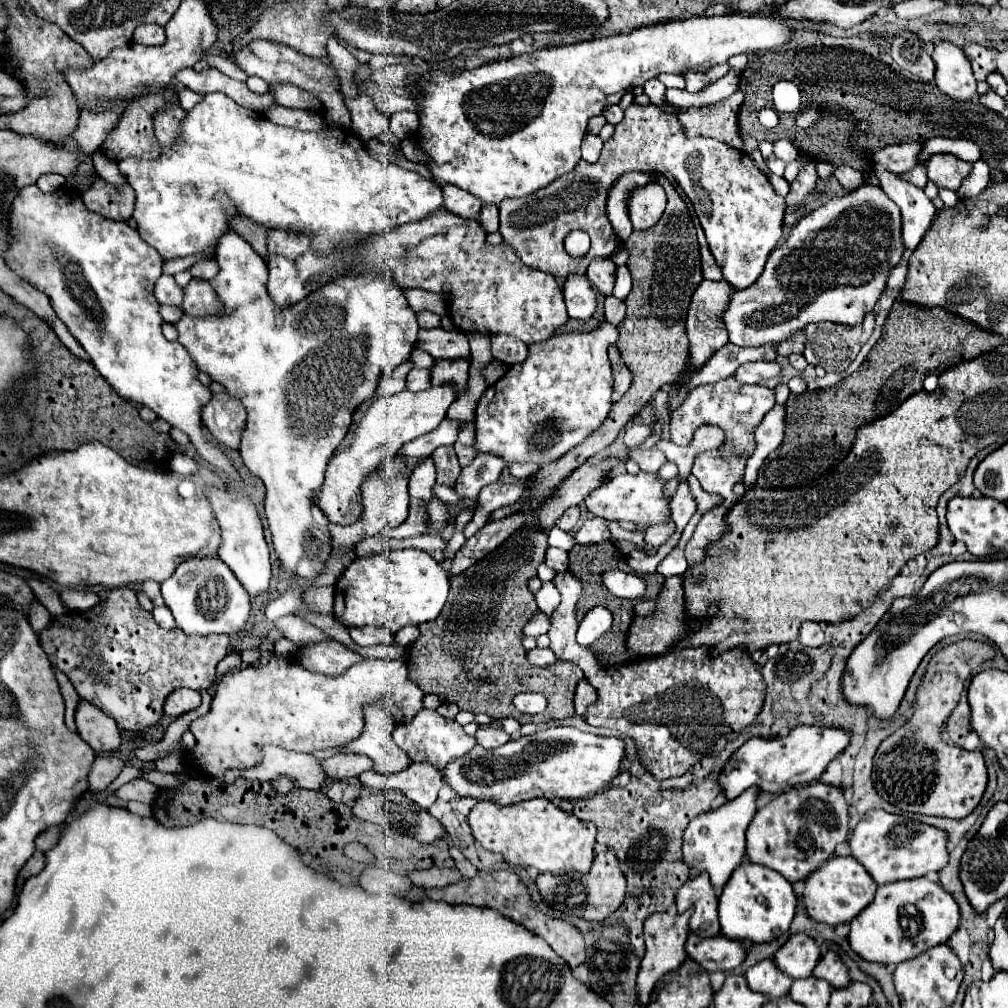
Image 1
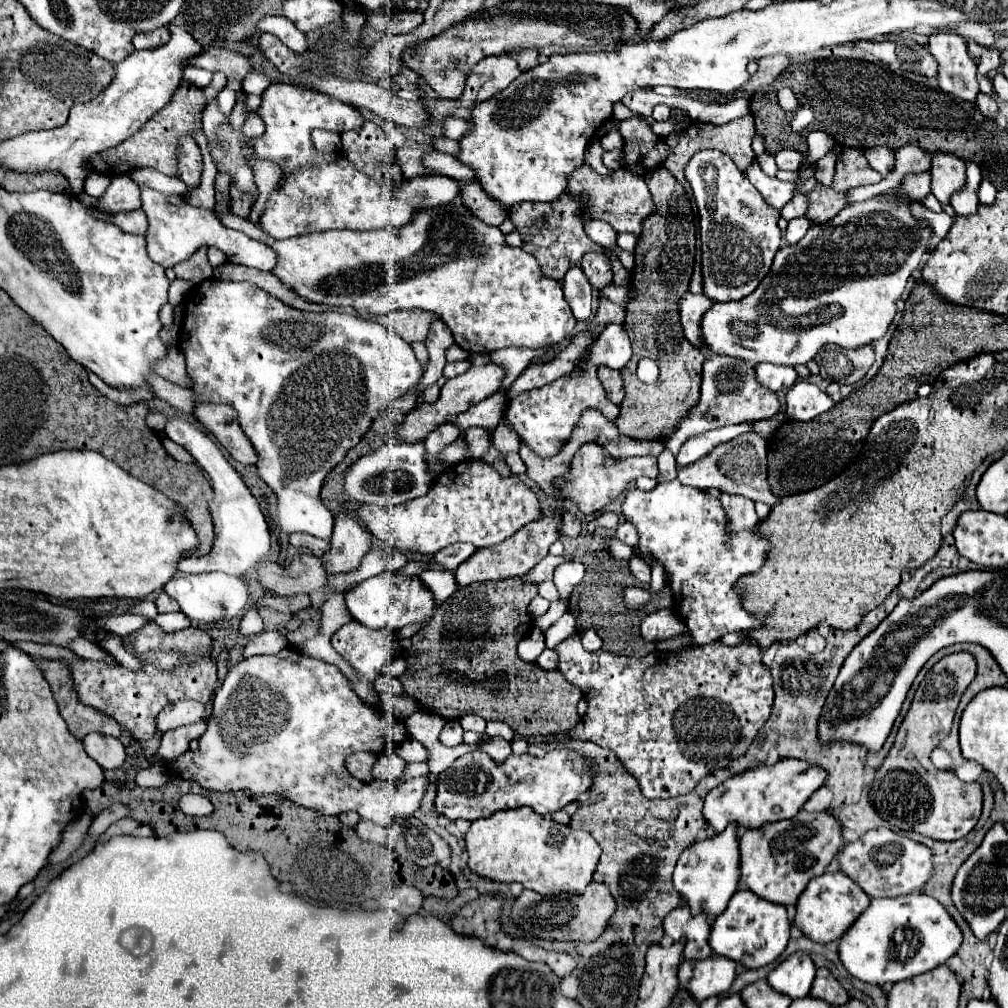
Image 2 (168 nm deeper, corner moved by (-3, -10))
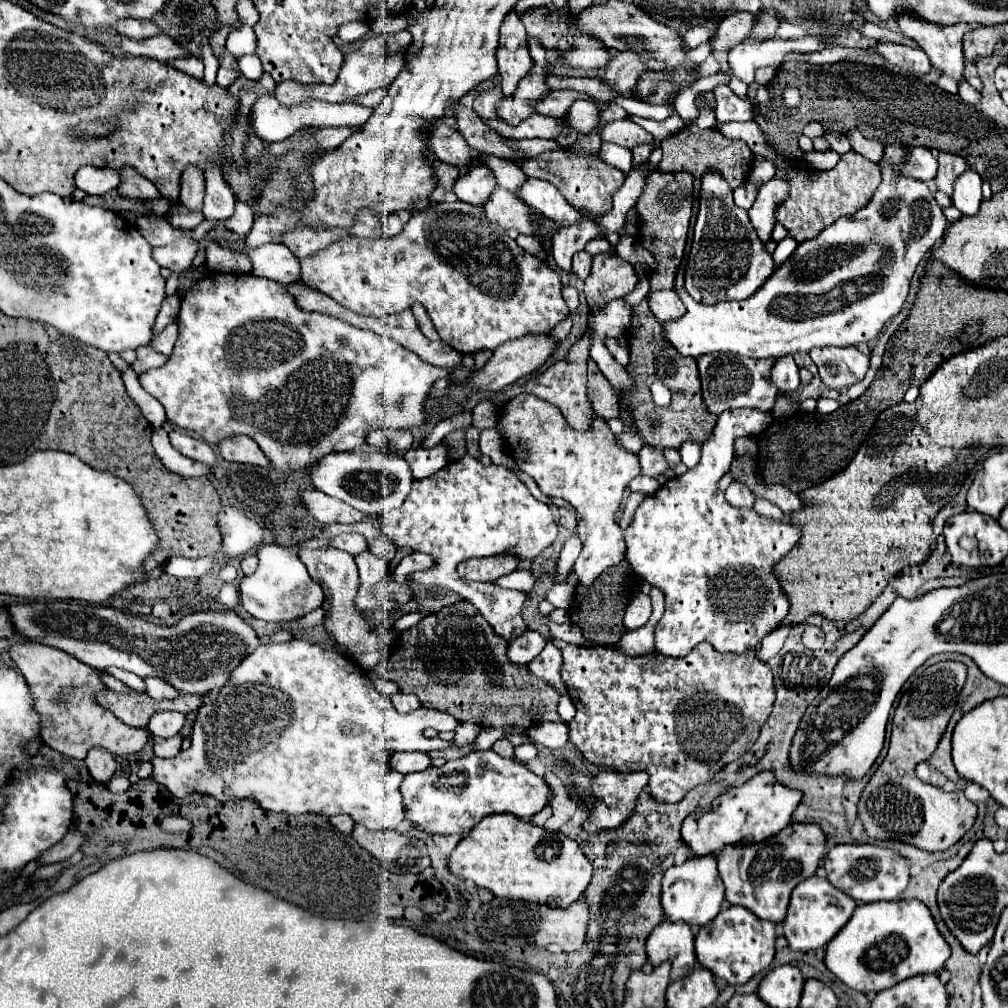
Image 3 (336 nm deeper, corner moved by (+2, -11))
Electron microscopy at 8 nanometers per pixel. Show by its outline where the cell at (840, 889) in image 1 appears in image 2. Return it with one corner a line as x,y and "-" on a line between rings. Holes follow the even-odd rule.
840,871
824,873
820,877
814,877
808,883
802,897
798,899
794,923
812,941
830,943
830,941
838,941
850,929
850,925
868,909
868,905
870,905
870,897
848,875
840,875

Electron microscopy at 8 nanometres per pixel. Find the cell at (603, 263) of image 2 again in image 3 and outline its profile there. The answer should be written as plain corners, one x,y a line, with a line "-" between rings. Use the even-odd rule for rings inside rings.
585,250
583,252
577,252
575,256
573,256
573,264
571,264
571,272
577,276
577,278
581,278
581,280
585,280
587,276
589,276
589,272
591,272
591,254
587,254

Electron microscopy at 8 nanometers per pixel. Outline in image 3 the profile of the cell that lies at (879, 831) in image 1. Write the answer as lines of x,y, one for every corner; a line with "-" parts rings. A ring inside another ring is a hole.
837,844
825,856
827,880
857,902
879,902
897,900
909,884
909,862
891,848
879,844

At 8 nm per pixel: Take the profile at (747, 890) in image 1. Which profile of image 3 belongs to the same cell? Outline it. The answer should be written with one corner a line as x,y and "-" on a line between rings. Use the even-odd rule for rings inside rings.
723,906
717,918
701,926
695,934
697,962
715,978
723,978
729,986
749,982
757,972
765,970
775,956
775,924
761,920
741,906

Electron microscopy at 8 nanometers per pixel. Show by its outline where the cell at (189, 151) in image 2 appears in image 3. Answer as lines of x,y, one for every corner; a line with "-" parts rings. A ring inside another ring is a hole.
189,166
183,172
183,178
181,178
179,202
187,210
201,212
201,208
203,208
203,196
205,196
205,180
203,180
201,172
195,166

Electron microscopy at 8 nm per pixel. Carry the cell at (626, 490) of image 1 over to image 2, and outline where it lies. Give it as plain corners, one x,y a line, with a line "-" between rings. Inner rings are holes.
678,479
660,481
650,491
640,491
640,489
628,491
628,495
622,501
622,519
630,521
636,527
638,537
640,537
638,549
644,555
656,557
666,567
668,581
674,591
674,609
680,613
684,625
688,627
688,633
682,633
674,639
660,641
658,643
660,651
672,651
672,649
686,647
692,643
706,645
706,643
720,639
726,633
746,633
760,625
758,619
754,619
752,615
748,615
744,611
734,585
742,575
756,573
762,567
762,561
764,561
770,545
766,543
766,539
762,539
758,535
756,529
728,535
726,533
726,517
724,517
720,501
716,497
712,497
706,491
700,491
696,487
686,487
686,485
678,483

